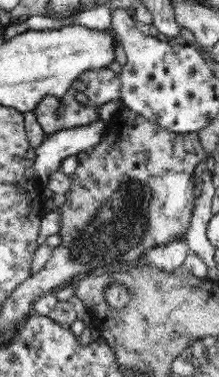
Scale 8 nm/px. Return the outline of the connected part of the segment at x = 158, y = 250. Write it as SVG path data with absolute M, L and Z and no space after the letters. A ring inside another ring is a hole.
M182 236L182 238L174 238L174 240L168 240L166 244L148 249L144 254L143 261L160 270L174 270L183 264L188 254L187 239Z

